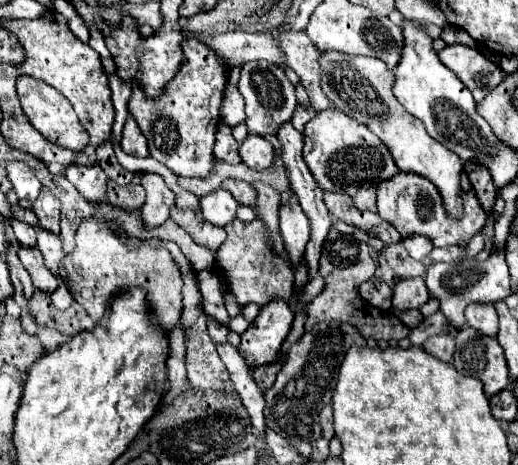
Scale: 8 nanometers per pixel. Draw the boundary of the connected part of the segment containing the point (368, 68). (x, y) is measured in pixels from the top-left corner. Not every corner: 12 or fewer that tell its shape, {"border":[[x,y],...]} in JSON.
{"border":[[323,52],[321,90],[463,214],[461,160],[395,98],[383,60]]}

